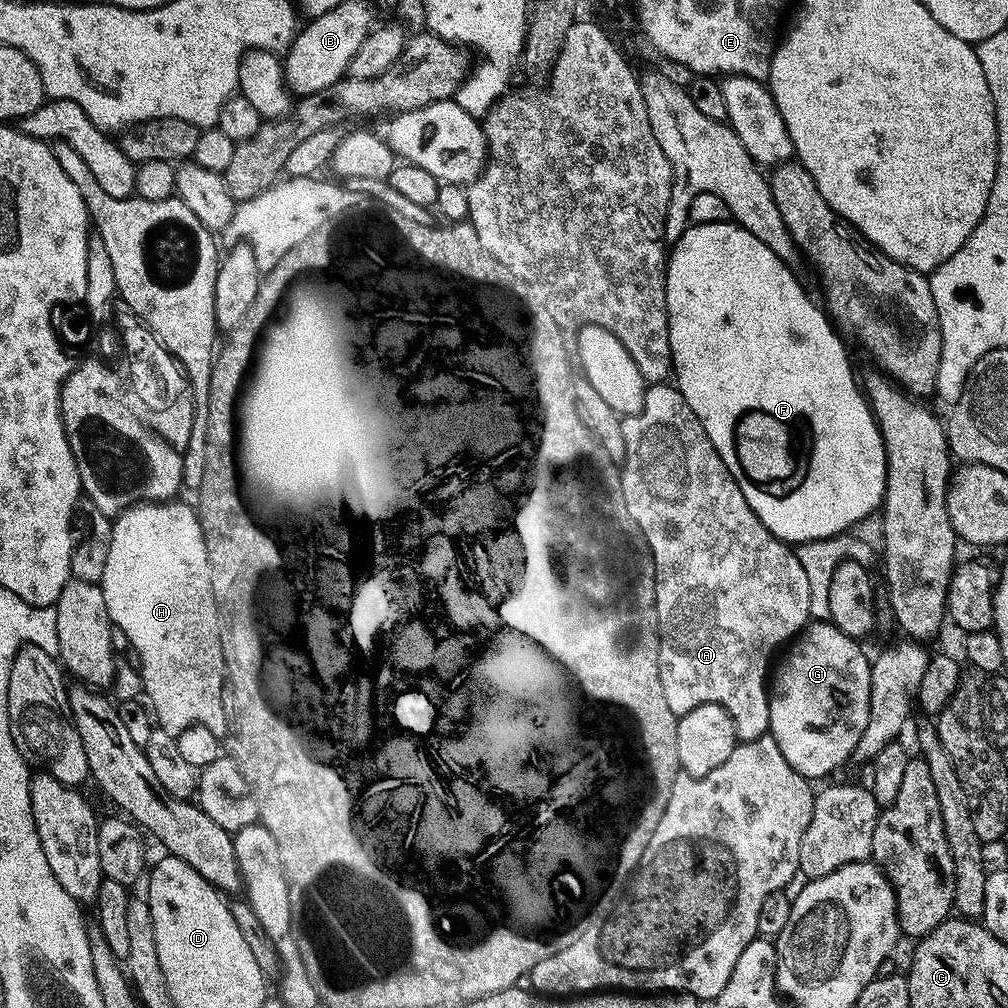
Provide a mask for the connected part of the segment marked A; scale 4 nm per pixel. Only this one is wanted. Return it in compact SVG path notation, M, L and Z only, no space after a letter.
M668 382L651 385L644 393L644 409L633 416L623 417L621 428L622 436L625 438L626 454L620 473L620 485L626 510L639 528L641 537L646 541L646 547L656 569L656 611L660 614L668 612L668 628L672 631L669 636L666 636L666 643L660 653L660 689L666 698L666 706L670 706L672 713L679 718L703 704L717 704L731 714L736 727L737 741L756 740L768 732L770 699L768 663L772 660L772 651L780 647L783 649L805 627L806 621L812 616L810 586L806 582L802 562L798 562L795 551L774 534L770 534L770 530L766 530L758 514L754 514L738 482L730 474L726 462L722 462L718 450L714 450L702 422L698 422L694 410L690 410L679 388Z

